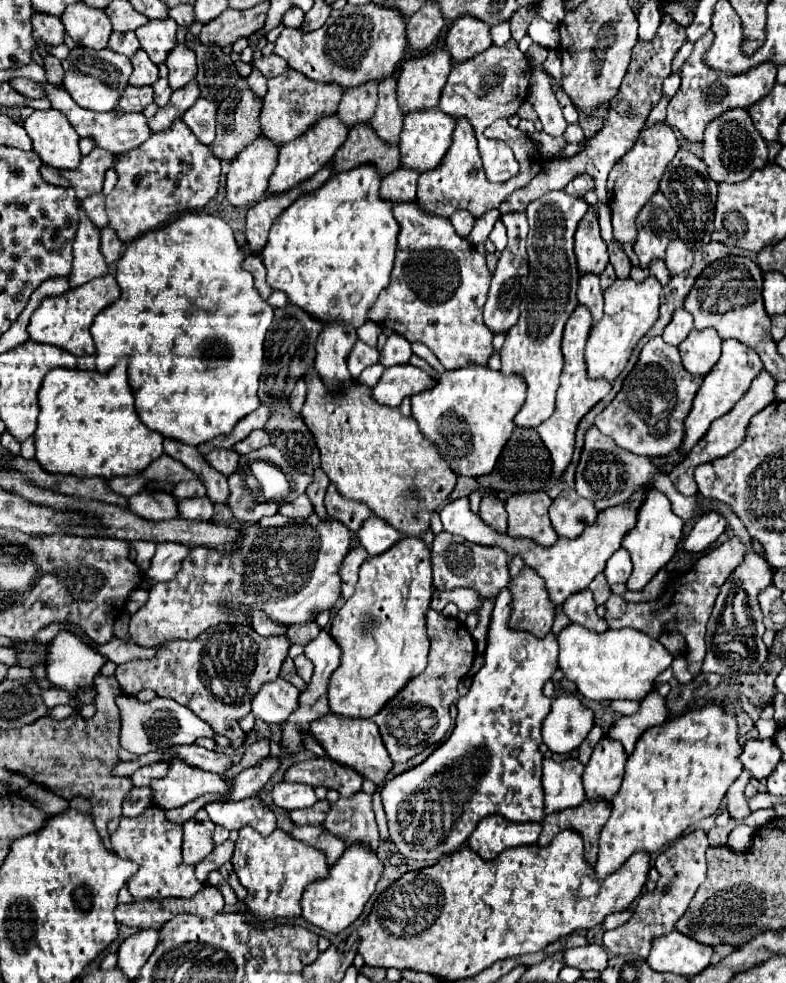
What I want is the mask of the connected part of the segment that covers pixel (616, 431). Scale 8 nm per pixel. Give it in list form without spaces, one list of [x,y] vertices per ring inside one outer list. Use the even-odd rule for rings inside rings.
[[[661,336],[651,338],[639,356],[639,362],[635,364],[633,372],[627,376],[623,382],[623,390],[617,394],[617,398],[595,418],[595,426],[605,434],[611,436],[621,448],[639,454],[639,456],[649,456],[649,458],[663,458],[671,454],[683,438],[683,420],[691,410],[693,398],[703,382],[703,376],[693,376],[689,374],[681,360],[679,360],[679,350],[675,346],[669,346],[663,342]],[[645,378],[649,382],[655,382],[663,386],[667,408],[661,414],[651,414],[651,406],[645,404]]]

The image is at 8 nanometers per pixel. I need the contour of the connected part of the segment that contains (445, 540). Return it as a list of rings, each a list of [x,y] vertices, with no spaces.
[[[441,532],[431,548],[433,564],[433,586],[435,590],[453,590],[453,588],[473,588],[481,596],[497,596],[501,588],[509,582],[509,556],[505,552],[459,552],[459,538]]]

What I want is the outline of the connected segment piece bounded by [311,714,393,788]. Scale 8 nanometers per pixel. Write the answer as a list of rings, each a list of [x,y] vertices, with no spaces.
[[[327,714],[327,716],[319,718],[317,724],[315,722],[311,724],[311,734],[325,748],[327,756],[333,762],[337,762],[341,766],[355,768],[355,772],[359,772],[361,776],[371,780],[377,788],[381,788],[385,784],[385,778],[393,768],[393,760],[385,752],[379,728],[373,720],[343,718],[343,716],[337,716],[337,714]]]

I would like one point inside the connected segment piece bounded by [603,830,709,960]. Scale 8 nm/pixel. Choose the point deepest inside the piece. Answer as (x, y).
(682, 868)

